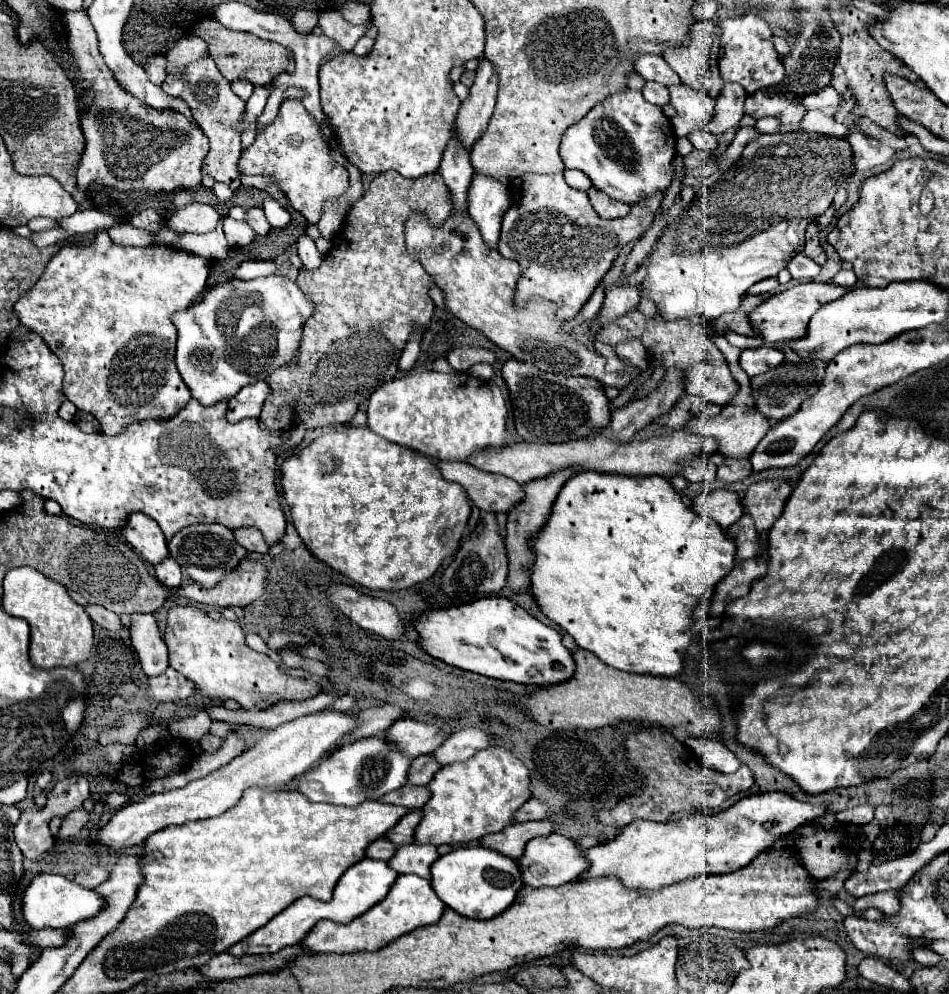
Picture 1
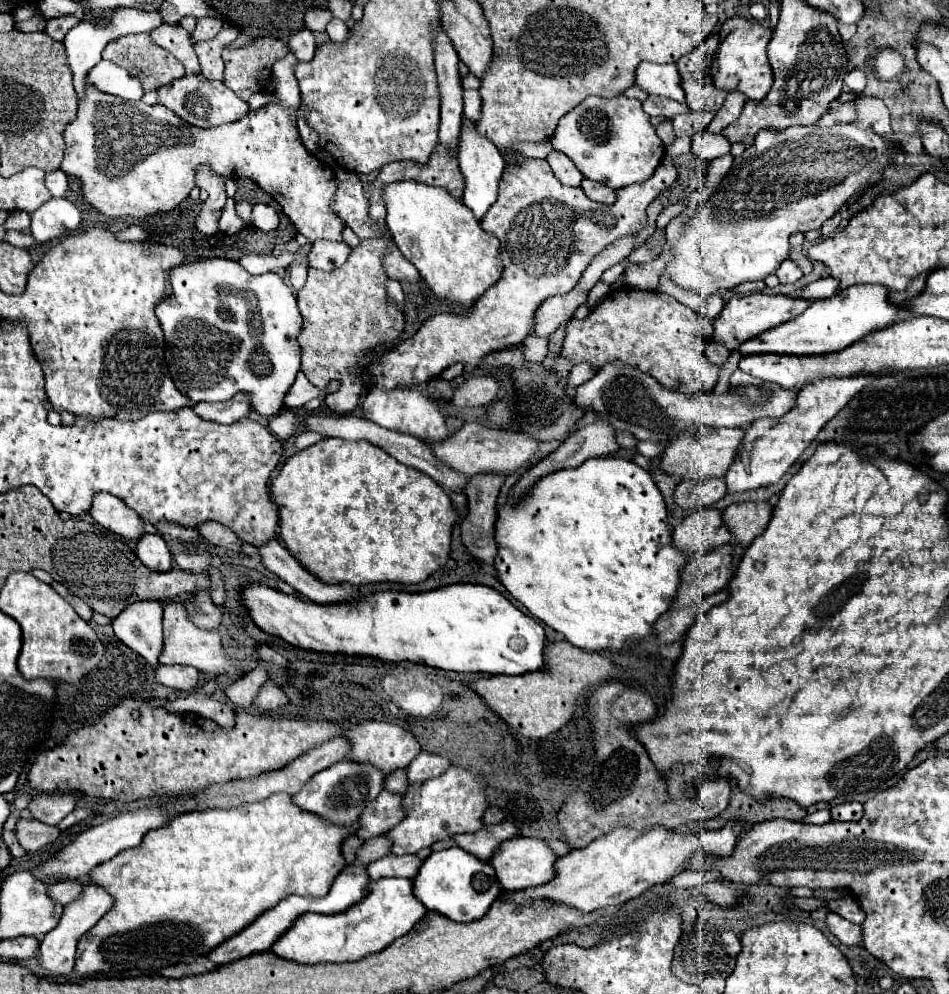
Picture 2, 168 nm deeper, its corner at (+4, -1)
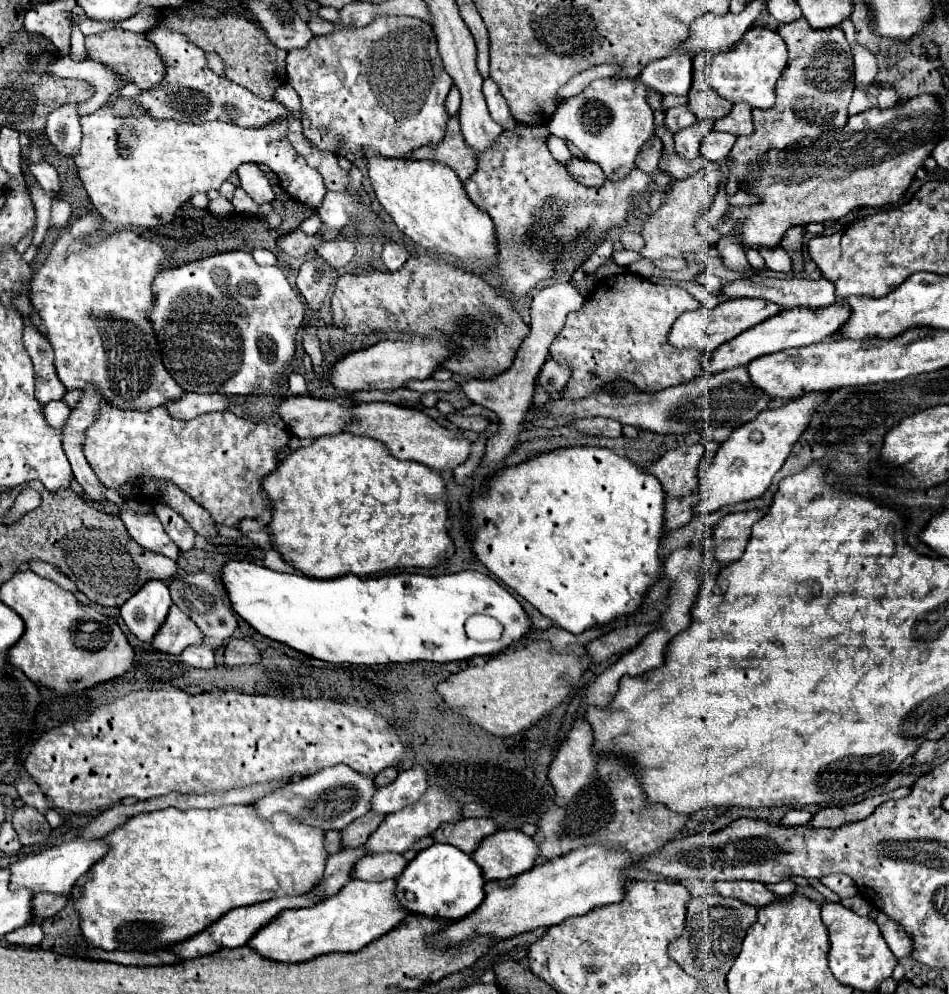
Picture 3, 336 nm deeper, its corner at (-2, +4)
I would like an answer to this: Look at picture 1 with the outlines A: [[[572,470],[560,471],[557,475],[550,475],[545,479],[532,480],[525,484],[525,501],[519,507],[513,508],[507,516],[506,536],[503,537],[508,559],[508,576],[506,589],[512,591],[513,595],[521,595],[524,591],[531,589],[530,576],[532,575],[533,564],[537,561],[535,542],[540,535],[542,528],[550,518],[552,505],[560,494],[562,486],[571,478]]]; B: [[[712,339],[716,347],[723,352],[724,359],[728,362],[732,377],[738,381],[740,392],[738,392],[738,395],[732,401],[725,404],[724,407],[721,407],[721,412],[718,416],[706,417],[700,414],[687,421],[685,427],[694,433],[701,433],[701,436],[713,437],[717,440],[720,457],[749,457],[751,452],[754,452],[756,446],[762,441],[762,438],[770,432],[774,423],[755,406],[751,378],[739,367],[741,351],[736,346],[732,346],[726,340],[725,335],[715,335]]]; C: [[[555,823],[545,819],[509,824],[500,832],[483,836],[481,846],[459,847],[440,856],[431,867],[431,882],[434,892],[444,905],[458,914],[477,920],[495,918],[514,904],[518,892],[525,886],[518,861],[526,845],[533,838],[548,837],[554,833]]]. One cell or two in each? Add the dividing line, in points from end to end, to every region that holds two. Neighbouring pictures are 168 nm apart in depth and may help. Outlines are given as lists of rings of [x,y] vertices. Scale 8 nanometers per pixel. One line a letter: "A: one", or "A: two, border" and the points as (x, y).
A: one
B: one
C: two, border (481, 845), (499, 853), (516, 860)

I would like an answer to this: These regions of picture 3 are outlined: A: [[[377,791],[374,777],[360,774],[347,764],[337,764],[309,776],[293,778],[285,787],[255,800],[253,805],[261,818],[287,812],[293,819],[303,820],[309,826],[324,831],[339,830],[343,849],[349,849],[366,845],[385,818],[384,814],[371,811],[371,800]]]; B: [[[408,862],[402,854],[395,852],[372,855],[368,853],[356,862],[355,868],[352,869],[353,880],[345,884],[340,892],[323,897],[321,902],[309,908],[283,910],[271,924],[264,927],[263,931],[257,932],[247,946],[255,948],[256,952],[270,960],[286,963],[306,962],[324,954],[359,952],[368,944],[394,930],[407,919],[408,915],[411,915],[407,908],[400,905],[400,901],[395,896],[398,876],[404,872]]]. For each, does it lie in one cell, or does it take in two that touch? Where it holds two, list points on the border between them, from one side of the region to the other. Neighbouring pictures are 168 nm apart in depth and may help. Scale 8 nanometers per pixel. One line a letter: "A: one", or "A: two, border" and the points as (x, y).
A: two, border (371, 811), (354, 819), (340, 830)
B: two, border (353, 878), (366, 881), (381, 881), (387, 878), (396, 879)

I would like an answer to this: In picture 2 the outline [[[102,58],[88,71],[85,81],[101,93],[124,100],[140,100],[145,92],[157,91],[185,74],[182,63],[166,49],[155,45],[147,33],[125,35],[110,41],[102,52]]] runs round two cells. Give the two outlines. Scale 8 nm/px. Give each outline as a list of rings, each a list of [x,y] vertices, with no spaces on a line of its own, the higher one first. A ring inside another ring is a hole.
[[[147,33],[125,35],[125,37],[110,41],[110,44],[106,45],[102,52],[102,58],[105,61],[112,61],[112,63],[120,65],[127,70],[127,73],[137,77],[145,92],[157,91],[164,85],[181,79],[185,74],[182,63],[166,49],[155,45],[151,41],[150,34]]]
[[[104,59],[88,71],[85,81],[91,88],[98,89],[101,93],[121,97],[124,100],[140,100],[145,93],[137,77],[127,73],[120,65]]]

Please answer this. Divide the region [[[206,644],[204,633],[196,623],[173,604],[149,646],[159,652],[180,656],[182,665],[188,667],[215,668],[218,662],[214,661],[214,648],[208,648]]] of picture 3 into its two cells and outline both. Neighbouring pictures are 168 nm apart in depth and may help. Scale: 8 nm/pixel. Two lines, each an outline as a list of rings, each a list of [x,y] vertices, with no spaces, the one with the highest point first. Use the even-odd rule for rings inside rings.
[[[173,604],[166,621],[149,646],[159,652],[181,656],[185,648],[206,646],[206,644],[204,633],[197,628],[196,623]]]
[[[209,645],[185,648],[180,656],[182,665],[195,669],[215,668],[218,662],[214,661],[214,648],[208,647]]]

